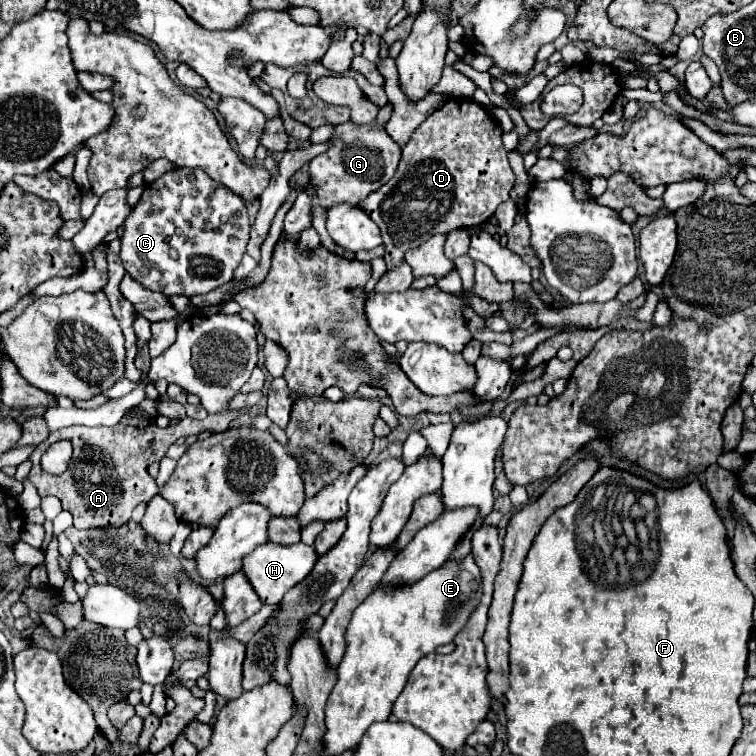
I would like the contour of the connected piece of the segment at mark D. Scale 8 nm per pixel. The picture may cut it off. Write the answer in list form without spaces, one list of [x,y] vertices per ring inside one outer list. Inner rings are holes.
[[[447,98],[437,112],[417,126],[411,140],[403,146],[403,156],[393,178],[377,192],[371,192],[361,202],[361,208],[365,208],[369,218],[381,228],[387,270],[393,270],[405,262],[407,250],[421,246],[431,236],[487,222],[495,214],[497,206],[509,198],[513,184],[515,174],[509,166],[507,150],[501,144],[501,126],[491,112],[471,98]]]

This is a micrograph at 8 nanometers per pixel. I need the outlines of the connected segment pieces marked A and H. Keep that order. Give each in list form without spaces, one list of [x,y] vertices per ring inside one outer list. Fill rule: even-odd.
[[[245,410],[227,412],[227,414],[213,414],[207,416],[203,422],[185,418],[175,426],[169,426],[169,430],[161,430],[153,418],[141,416],[141,414],[125,414],[121,422],[113,428],[61,428],[53,432],[47,442],[33,452],[29,458],[33,462],[33,468],[29,472],[29,482],[37,488],[39,496],[57,496],[63,504],[63,510],[69,510],[73,514],[75,526],[81,528],[107,528],[107,526],[121,526],[131,518],[131,512],[137,504],[149,502],[155,494],[159,494],[159,488],[155,480],[147,474],[147,466],[161,460],[167,452],[167,448],[181,436],[199,434],[203,430],[223,432],[229,428],[229,424],[245,414]],[[59,440],[69,440],[73,444],[73,460],[69,468],[61,476],[47,474],[39,460],[43,452]]]
[[[267,542],[259,546],[255,552],[251,552],[249,556],[245,556],[243,570],[263,604],[279,604],[289,588],[295,588],[301,580],[305,580],[311,574],[317,560],[319,560],[319,554],[315,552],[315,548],[303,542],[297,542],[291,546]]]

